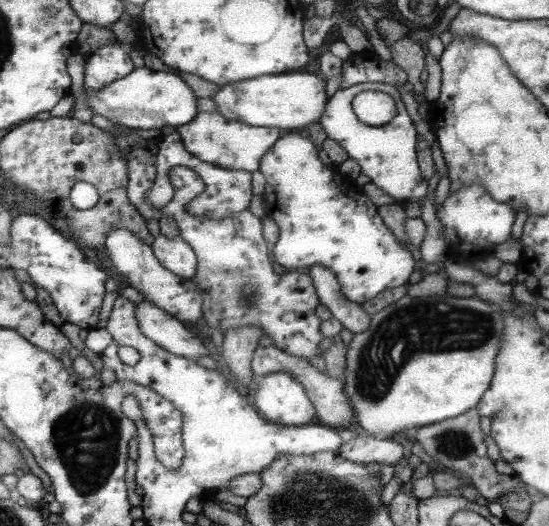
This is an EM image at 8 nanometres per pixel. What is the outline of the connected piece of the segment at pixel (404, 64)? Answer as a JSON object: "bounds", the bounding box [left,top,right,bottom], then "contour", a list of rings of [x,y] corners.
{"bounds":[388,35,426,97],"contour":[[[404,35],[394,45],[388,45],[392,53],[392,61],[408,73],[408,83],[414,87],[412,93],[424,97],[424,83],[420,83],[420,73],[426,69],[426,55],[422,53],[422,45],[414,43],[412,37]]]}

